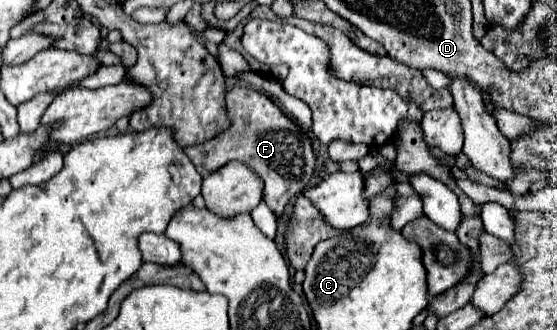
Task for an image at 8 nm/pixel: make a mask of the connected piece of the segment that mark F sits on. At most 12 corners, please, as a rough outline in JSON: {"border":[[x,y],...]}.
{"border":[[249,85],[231,125],[185,149],[201,177],[243,161],[275,215],[305,191],[309,137]]}

